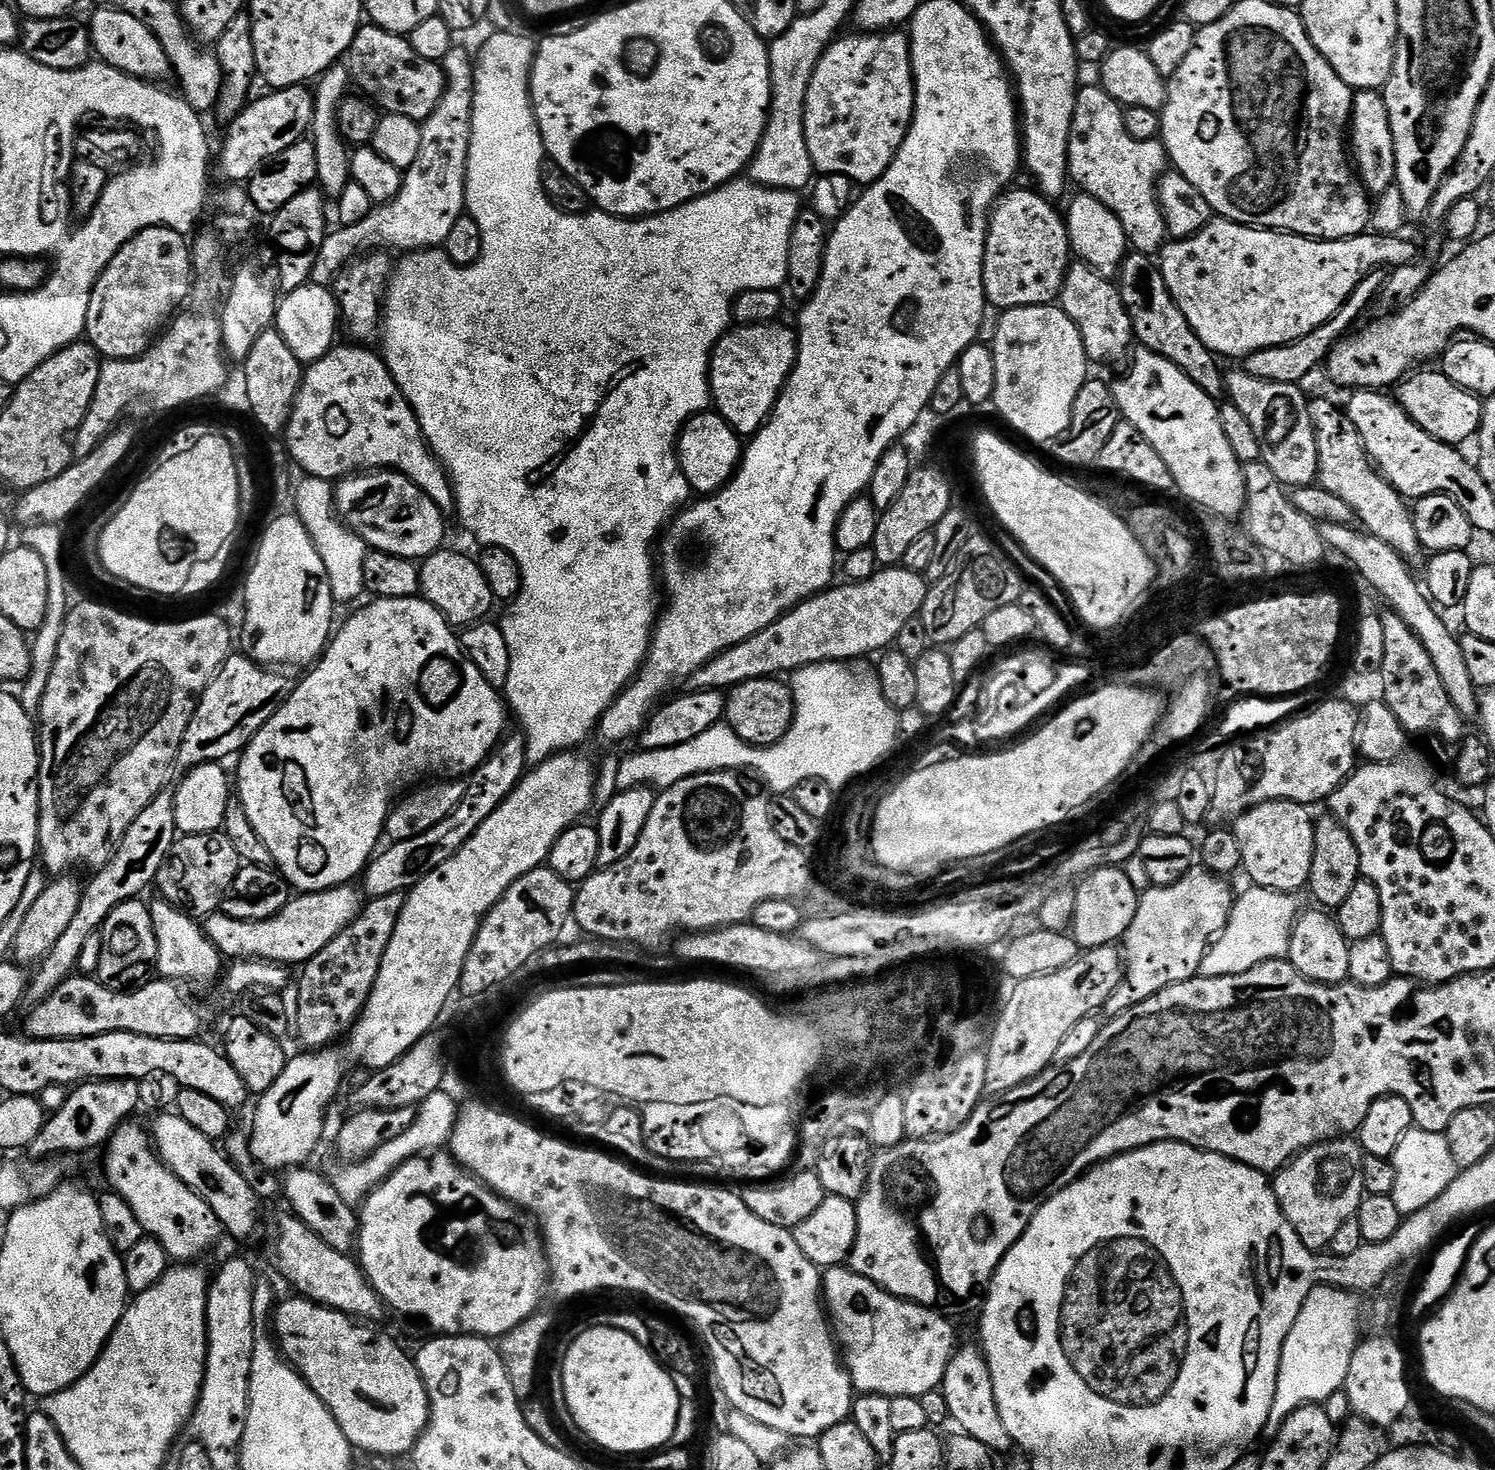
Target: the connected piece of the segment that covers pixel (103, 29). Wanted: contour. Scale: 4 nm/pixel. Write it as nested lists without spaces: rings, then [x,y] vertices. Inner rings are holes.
[[[121,8],[95,9],[90,23],[92,51],[103,63],[111,68],[122,70],[126,75],[149,82],[164,82],[173,75],[170,58],[166,58],[166,50],[162,42],[154,34],[150,34],[150,26],[146,22],[138,22],[134,14],[126,14]]]

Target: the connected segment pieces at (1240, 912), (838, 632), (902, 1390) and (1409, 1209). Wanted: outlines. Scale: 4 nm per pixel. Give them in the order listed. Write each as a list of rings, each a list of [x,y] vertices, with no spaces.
[[[1248,886],[1248,889],[1241,896],[1239,893],[1235,897],[1228,925],[1212,941],[1208,953],[1204,955],[1200,972],[1205,976],[1233,976],[1234,974],[1242,974],[1267,960],[1278,960],[1287,957],[1288,940],[1292,937],[1292,926],[1298,916],[1296,899],[1295,895],[1287,892],[1275,892],[1269,888]]]
[[[884,566],[864,580],[817,592],[766,626],[766,630],[719,652],[688,677],[687,691],[729,690],[750,679],[779,677],[780,672],[791,674],[808,664],[856,662],[852,660],[859,656],[883,653],[895,645],[902,626],[919,617],[930,587],[924,578],[903,566]]]
[[[848,1266],[830,1268],[823,1273],[822,1303],[834,1339],[842,1353],[842,1363],[857,1393],[924,1398],[927,1397],[927,1392],[932,1392],[935,1388],[937,1391],[943,1385],[944,1371],[958,1347],[956,1332],[952,1329],[951,1322],[944,1317],[947,1315],[920,1304],[911,1304],[908,1300],[899,1300],[897,1296],[883,1292],[874,1282],[859,1276]]]
[[[1413,1126],[1398,1142],[1398,1150],[1391,1156],[1394,1184],[1392,1201],[1398,1206],[1401,1217],[1413,1216],[1418,1210],[1430,1206],[1454,1182],[1458,1169],[1454,1162],[1454,1154],[1450,1154],[1450,1144],[1442,1132],[1431,1132]]]

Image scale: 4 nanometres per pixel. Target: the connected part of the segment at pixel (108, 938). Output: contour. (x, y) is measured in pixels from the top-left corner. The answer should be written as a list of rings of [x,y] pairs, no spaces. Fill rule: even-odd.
[[[137,898],[116,907],[101,928],[103,948],[96,976],[108,988],[132,991],[155,979],[157,938],[153,932],[151,909],[144,902]]]

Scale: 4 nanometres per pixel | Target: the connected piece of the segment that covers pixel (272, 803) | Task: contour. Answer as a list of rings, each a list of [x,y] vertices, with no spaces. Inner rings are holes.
[[[411,596],[389,600],[376,598],[368,603],[372,604],[358,609],[341,628],[339,625],[335,629],[323,656],[307,673],[309,676],[301,684],[297,683],[293,687],[284,705],[268,719],[266,726],[262,726],[262,730],[258,730],[258,734],[254,734],[254,738],[239,757],[240,769],[237,770],[236,776],[234,772],[234,788],[235,791],[236,788],[240,791],[237,792],[238,799],[246,810],[246,818],[250,818],[250,826],[254,826],[266,850],[270,850],[273,865],[278,869],[279,875],[283,876],[285,881],[300,894],[351,885],[355,881],[352,879],[355,876],[357,879],[363,873],[368,866],[368,861],[377,851],[376,843],[379,842],[380,836],[382,840],[385,835],[384,823],[388,820],[389,811],[397,797],[407,793],[417,782],[423,781],[425,779],[423,776],[427,772],[432,775],[429,776],[432,778],[471,776],[496,749],[496,745],[500,743],[506,732],[504,729],[506,704],[501,693],[492,688],[490,682],[482,678],[482,674],[478,674],[478,666],[474,666],[474,662],[464,657],[464,651],[460,649],[460,642],[453,625],[448,623],[447,618],[431,602],[420,596]]]

